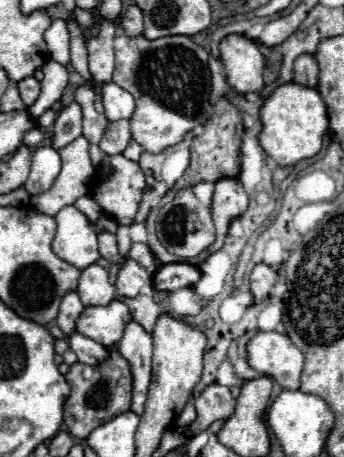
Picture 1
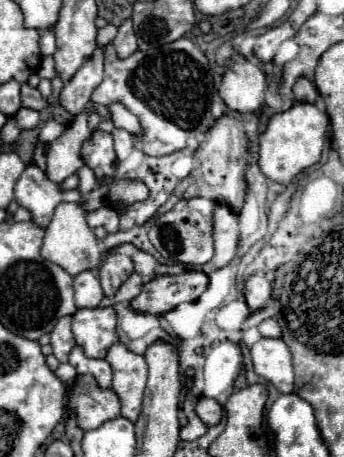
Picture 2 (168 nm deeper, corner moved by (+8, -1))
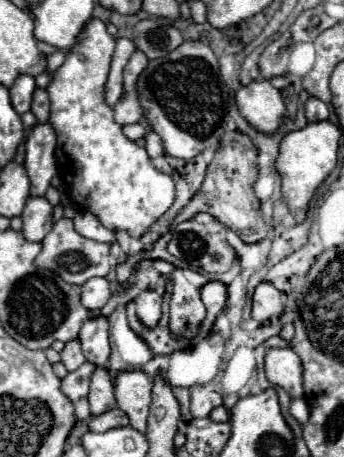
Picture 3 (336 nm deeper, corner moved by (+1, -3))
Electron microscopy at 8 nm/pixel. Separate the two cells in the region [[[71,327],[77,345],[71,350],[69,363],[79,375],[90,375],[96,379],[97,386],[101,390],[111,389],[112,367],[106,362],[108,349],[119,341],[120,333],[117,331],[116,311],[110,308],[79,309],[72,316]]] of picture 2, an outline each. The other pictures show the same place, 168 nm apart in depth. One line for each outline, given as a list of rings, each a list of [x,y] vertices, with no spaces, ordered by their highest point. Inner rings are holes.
[[[110,308],[79,309],[71,327],[77,345],[88,358],[105,359],[108,349],[119,341],[116,311]]]
[[[76,345],[69,355],[69,363],[79,375],[93,376],[101,390],[111,389],[112,367],[106,359],[88,358],[81,346]]]

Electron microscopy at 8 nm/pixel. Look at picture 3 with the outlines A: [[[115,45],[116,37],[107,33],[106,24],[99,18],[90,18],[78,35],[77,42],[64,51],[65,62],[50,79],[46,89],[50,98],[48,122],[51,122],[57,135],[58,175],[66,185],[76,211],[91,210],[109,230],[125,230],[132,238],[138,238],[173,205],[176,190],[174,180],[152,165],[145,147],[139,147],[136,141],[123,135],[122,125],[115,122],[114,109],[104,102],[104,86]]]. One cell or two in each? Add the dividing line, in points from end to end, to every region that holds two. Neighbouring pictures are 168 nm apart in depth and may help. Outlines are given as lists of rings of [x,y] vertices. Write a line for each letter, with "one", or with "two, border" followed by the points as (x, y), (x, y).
A: one

